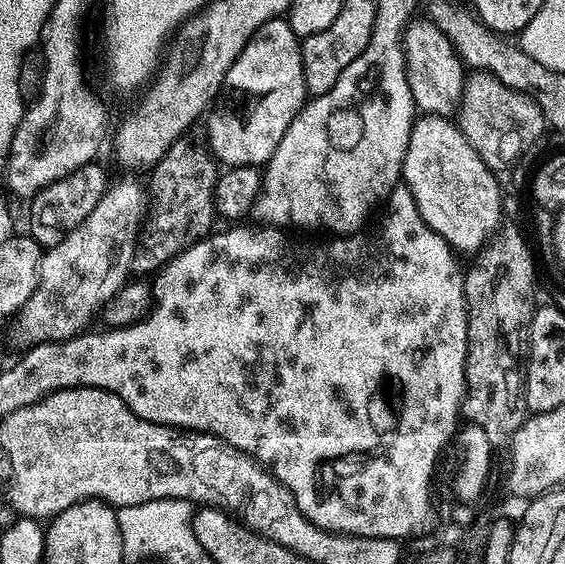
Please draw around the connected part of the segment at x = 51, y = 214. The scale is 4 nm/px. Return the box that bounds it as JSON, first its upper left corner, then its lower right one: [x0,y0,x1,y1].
[27,161,107,248]

